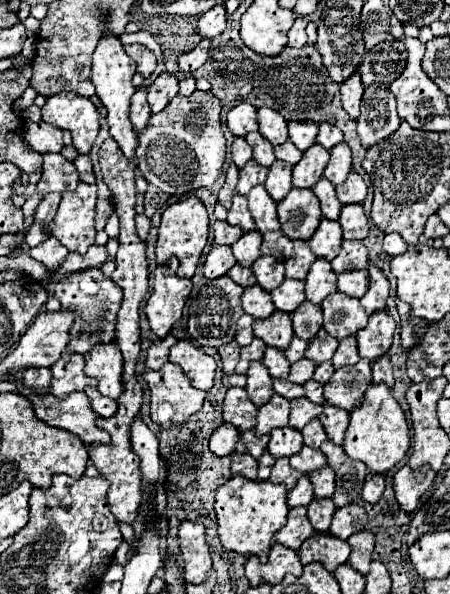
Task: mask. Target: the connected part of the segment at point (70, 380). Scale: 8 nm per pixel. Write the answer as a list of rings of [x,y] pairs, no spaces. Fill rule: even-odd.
[[[63,351],[61,357],[49,367],[51,369],[51,387],[49,391],[55,397],[65,399],[69,393],[73,391],[83,391],[87,385],[97,385],[97,381],[93,381],[91,377],[85,375],[83,371],[83,355],[73,353],[73,351]]]

